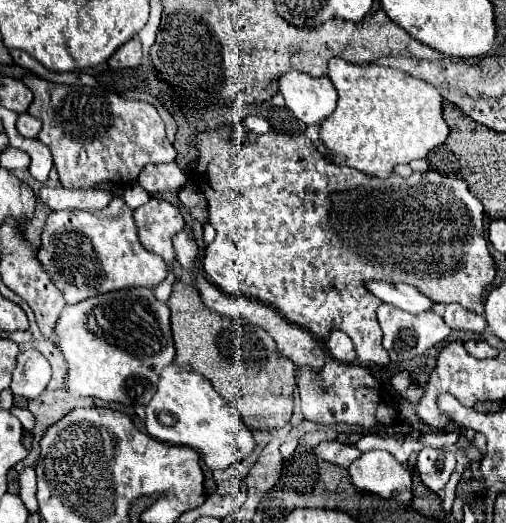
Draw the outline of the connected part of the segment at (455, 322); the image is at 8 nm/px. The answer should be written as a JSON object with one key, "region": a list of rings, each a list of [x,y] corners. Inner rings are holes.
{"region":[[[456,303],[444,307],[444,321],[456,331],[482,333],[486,327],[486,319],[482,315],[466,311],[462,305],[456,305]]]}

